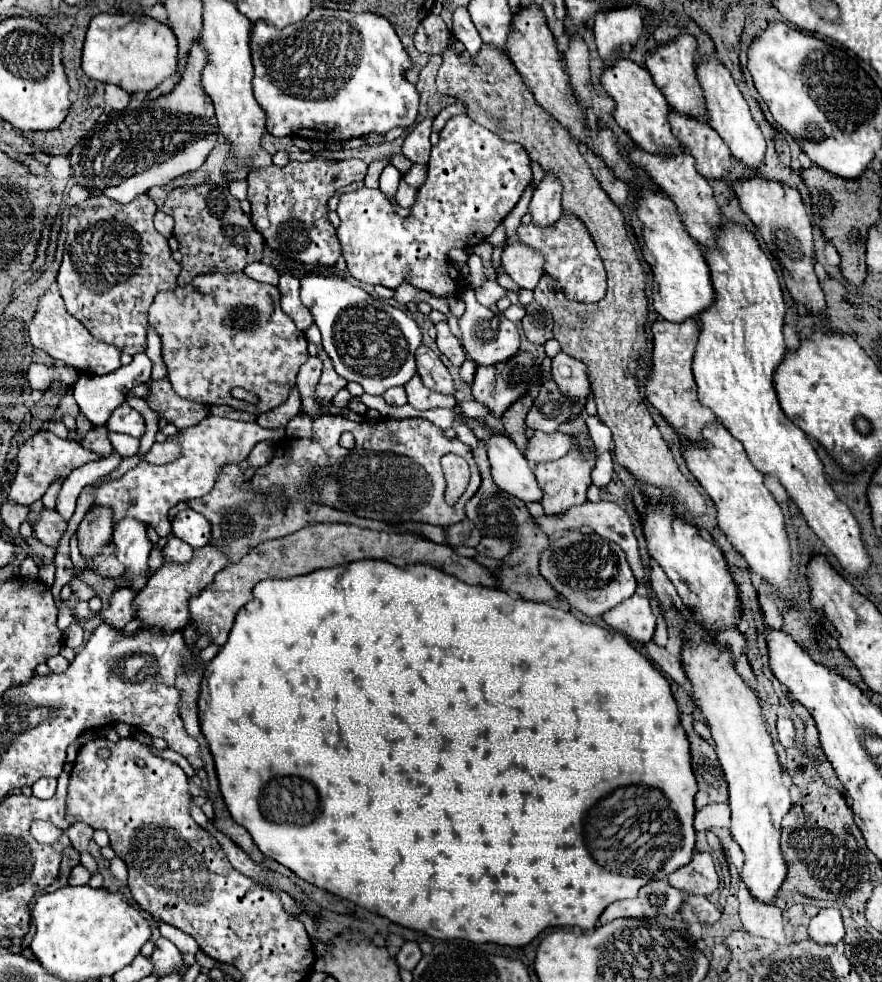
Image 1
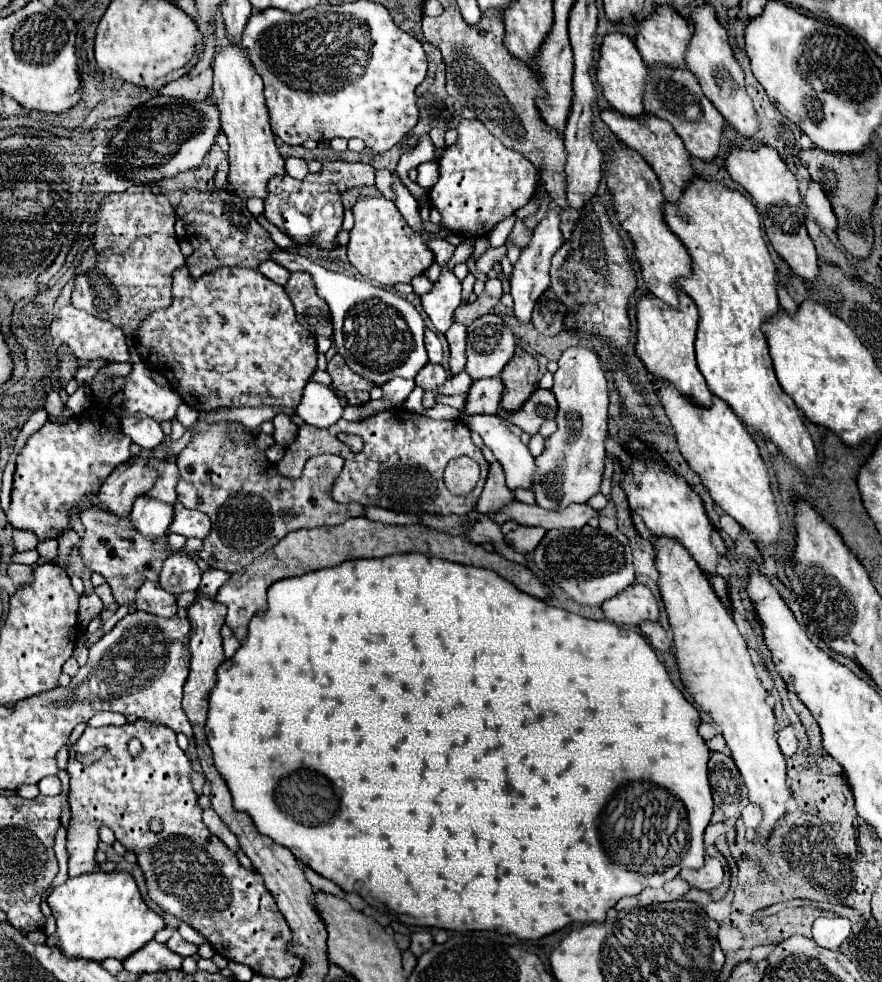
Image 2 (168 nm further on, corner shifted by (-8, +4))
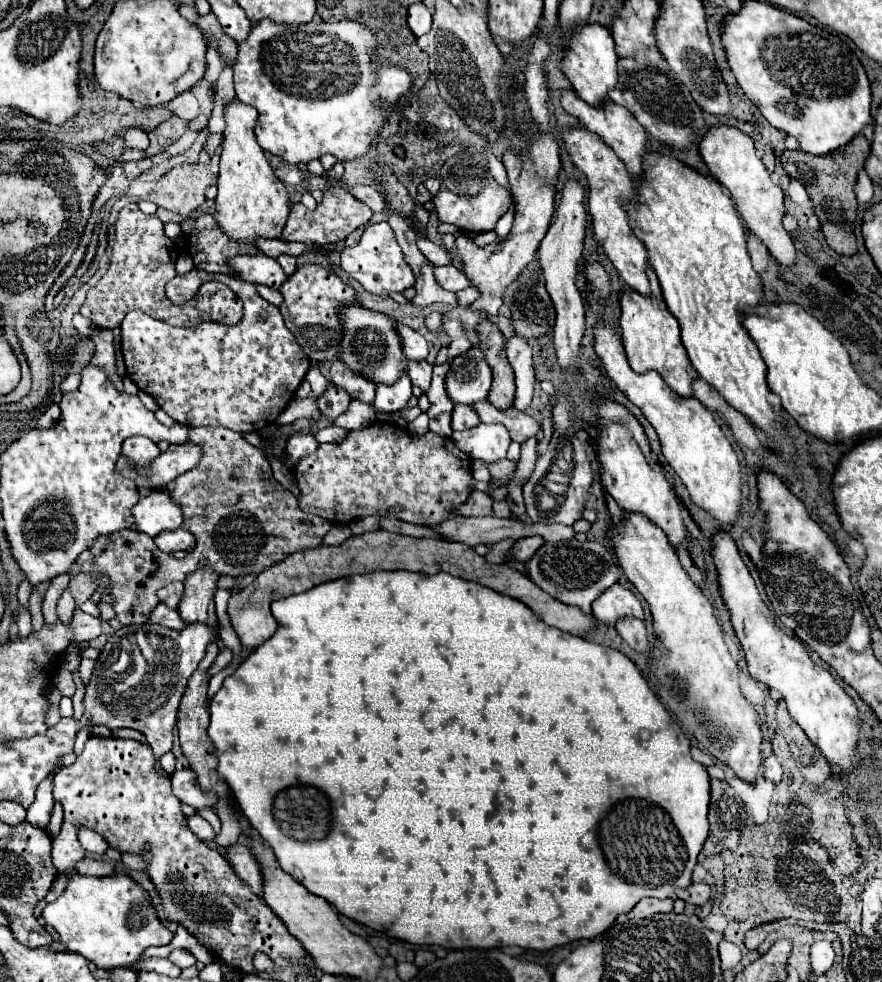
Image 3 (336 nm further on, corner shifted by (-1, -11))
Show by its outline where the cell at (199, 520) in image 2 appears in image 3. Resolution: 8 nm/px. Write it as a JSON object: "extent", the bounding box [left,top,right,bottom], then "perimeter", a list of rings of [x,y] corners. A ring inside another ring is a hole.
{"extent":[155,527,195,553],"perimeter":[[[179,527],[177,531],[165,531],[161,535],[157,535],[155,539],[157,547],[165,553],[173,553],[173,551],[189,551],[195,545],[195,535],[183,527]]]}

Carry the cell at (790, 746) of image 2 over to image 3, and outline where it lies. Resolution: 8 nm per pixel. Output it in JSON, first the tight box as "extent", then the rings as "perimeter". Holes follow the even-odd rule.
{"extent":[763,755,783,783],"perimeter":[[[771,755],[771,757],[767,757],[767,759],[763,761],[763,773],[765,773],[765,777],[767,777],[769,781],[773,781],[773,783],[779,783],[779,781],[781,781],[783,767],[781,767],[781,763],[777,761],[775,755]]]}

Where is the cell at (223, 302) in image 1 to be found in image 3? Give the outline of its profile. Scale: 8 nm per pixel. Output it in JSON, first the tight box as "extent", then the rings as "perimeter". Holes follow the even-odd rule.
{"extent":[121,271,311,433],"perimeter":[[[189,271],[185,275],[175,275],[167,283],[167,297],[175,305],[185,305],[187,301],[195,299],[199,287],[205,281],[221,281],[225,283],[235,295],[243,301],[243,317],[237,325],[221,325],[221,323],[199,323],[195,327],[171,327],[163,321],[147,317],[141,311],[131,311],[125,315],[121,323],[121,351],[125,357],[127,375],[133,383],[149,393],[157,405],[173,417],[177,423],[187,427],[229,427],[237,433],[251,433],[261,431],[255,425],[271,425],[295,397],[297,387],[305,379],[311,363],[305,351],[301,351],[299,343],[293,339],[293,333],[285,327],[283,315],[271,303],[267,303],[261,295],[257,295],[255,285],[247,283],[239,277],[231,275],[209,275],[207,271]]]}

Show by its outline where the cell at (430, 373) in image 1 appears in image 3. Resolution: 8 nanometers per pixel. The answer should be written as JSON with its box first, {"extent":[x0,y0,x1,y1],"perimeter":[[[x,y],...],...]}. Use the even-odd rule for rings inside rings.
{"extent":[399,325,429,361],"perimeter":[[[399,325],[399,331],[401,331],[403,345],[405,345],[405,357],[411,361],[425,361],[429,355],[429,345],[423,339],[423,335],[419,335],[417,331],[405,325]]]}

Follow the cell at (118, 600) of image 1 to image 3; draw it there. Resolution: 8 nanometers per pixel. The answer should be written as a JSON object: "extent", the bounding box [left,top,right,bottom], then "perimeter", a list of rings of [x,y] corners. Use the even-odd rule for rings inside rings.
{"extent":[149,603,185,629],"perimeter":[[[159,603],[159,605],[151,611],[149,621],[151,621],[151,623],[159,623],[159,625],[169,627],[169,629],[183,629],[183,627],[185,627],[185,623],[181,623],[181,617],[177,615],[177,611],[165,607],[163,603]]]}

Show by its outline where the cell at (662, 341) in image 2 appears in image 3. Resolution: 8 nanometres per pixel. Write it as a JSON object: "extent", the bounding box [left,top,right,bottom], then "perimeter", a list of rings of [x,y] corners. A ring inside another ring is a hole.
{"extent":[621,267,693,397],"perimeter":[[[649,267],[647,271],[651,283],[651,297],[643,299],[629,287],[623,289],[621,295],[621,341],[625,347],[625,355],[635,373],[657,371],[663,381],[681,397],[693,397],[693,377],[689,375],[689,357],[681,343],[681,327],[675,315],[667,309],[659,281],[655,271]]]}

